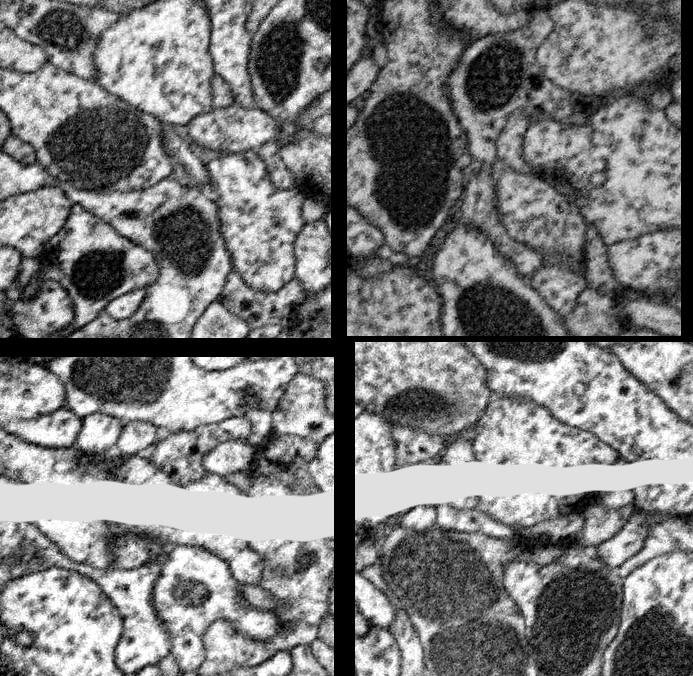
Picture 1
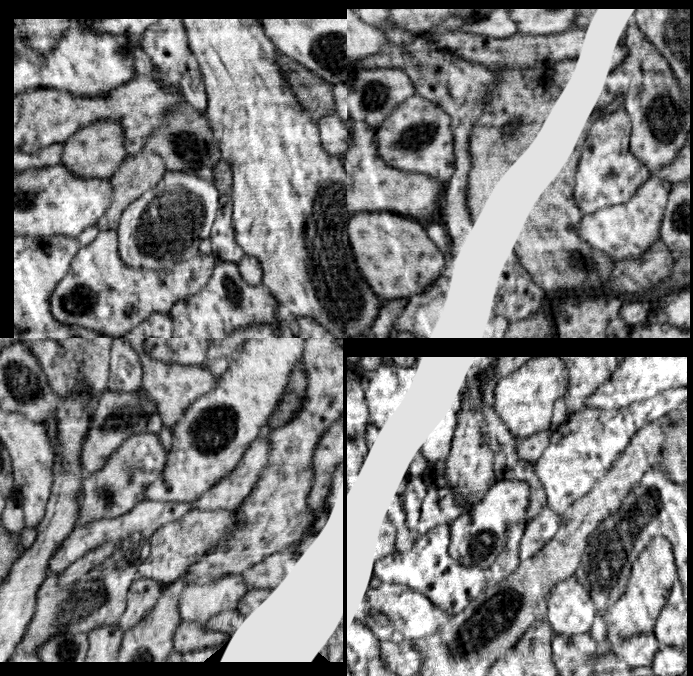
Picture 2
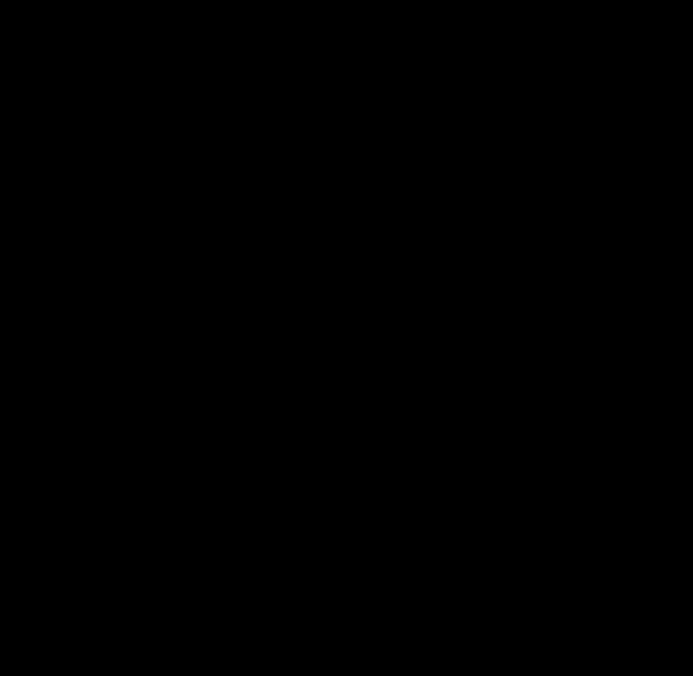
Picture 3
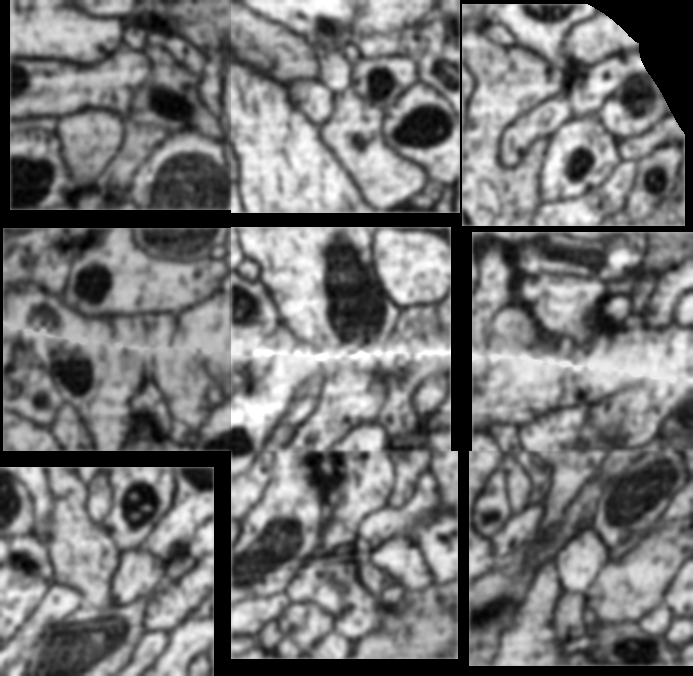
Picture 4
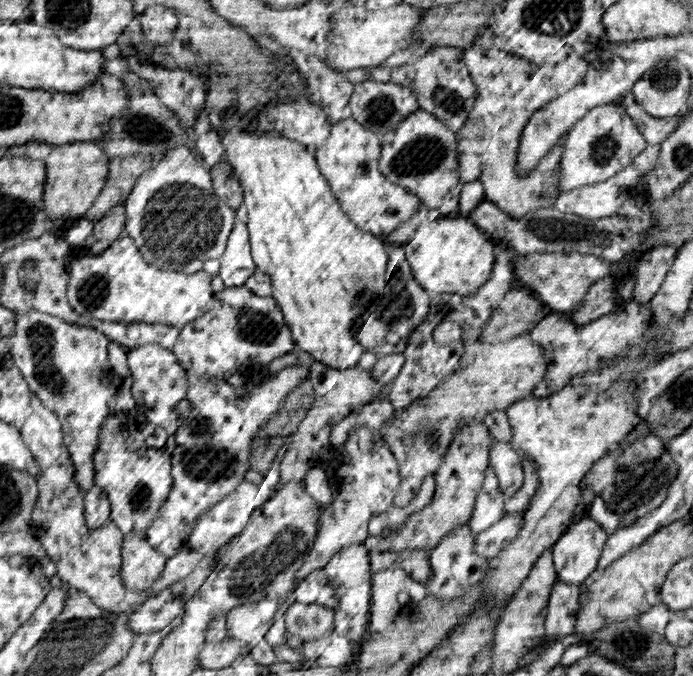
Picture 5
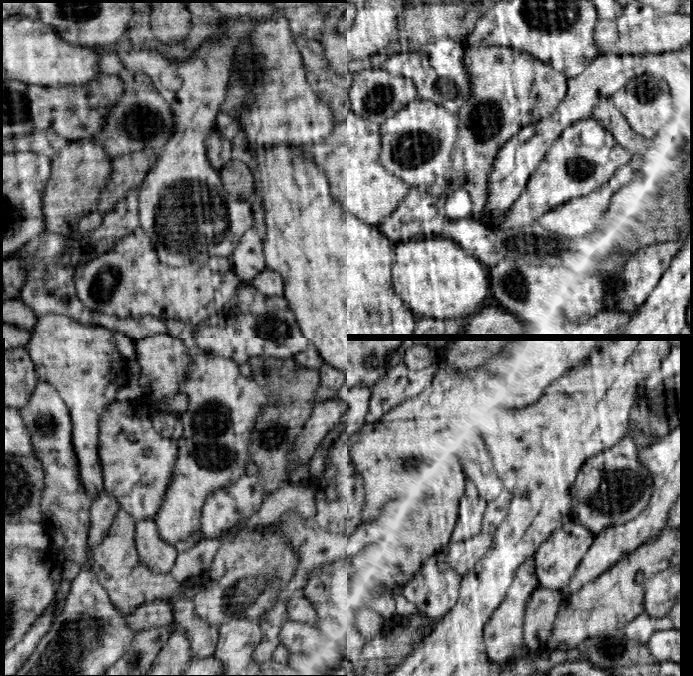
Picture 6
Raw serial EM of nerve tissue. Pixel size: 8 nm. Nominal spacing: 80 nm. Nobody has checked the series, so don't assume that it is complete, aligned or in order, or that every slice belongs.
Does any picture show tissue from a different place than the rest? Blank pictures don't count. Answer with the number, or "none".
1

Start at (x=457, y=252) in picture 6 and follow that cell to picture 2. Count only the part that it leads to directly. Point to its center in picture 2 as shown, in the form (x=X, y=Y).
(x=399, y=260)

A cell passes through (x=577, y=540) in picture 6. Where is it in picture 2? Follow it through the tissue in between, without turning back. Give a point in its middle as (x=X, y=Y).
(x=570, y=611)

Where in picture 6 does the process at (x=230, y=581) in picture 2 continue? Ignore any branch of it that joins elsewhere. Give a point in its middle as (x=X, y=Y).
(x=238, y=639)

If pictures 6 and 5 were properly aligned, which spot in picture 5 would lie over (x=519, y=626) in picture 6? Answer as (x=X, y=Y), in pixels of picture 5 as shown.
(x=538, y=617)

